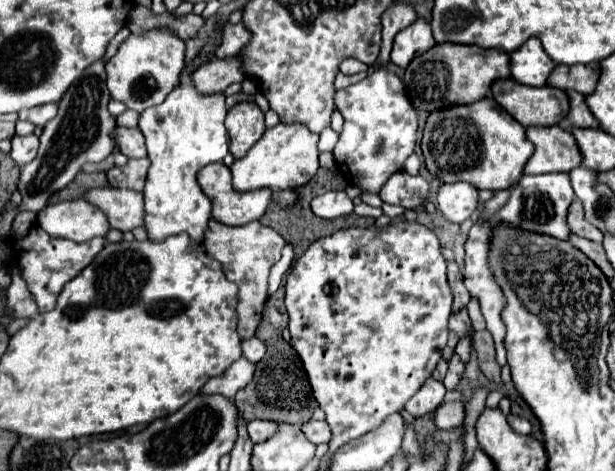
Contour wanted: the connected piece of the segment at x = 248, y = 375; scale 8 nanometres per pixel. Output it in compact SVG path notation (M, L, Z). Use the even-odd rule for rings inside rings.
M239 358L231 368L227 368L223 374L211 378L207 386L203 386L201 392L205 394L223 394L227 398L233 398L237 390L247 386L253 380L255 374L255 364L249 362L247 358Z

